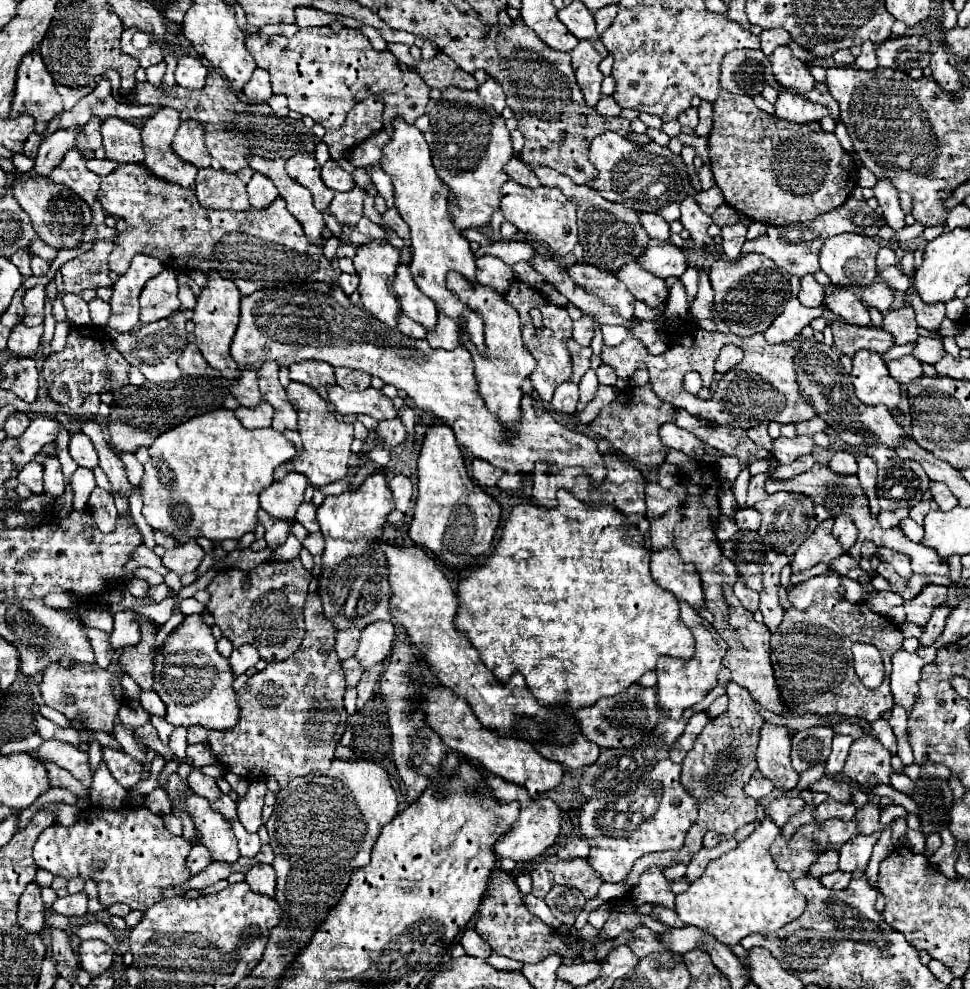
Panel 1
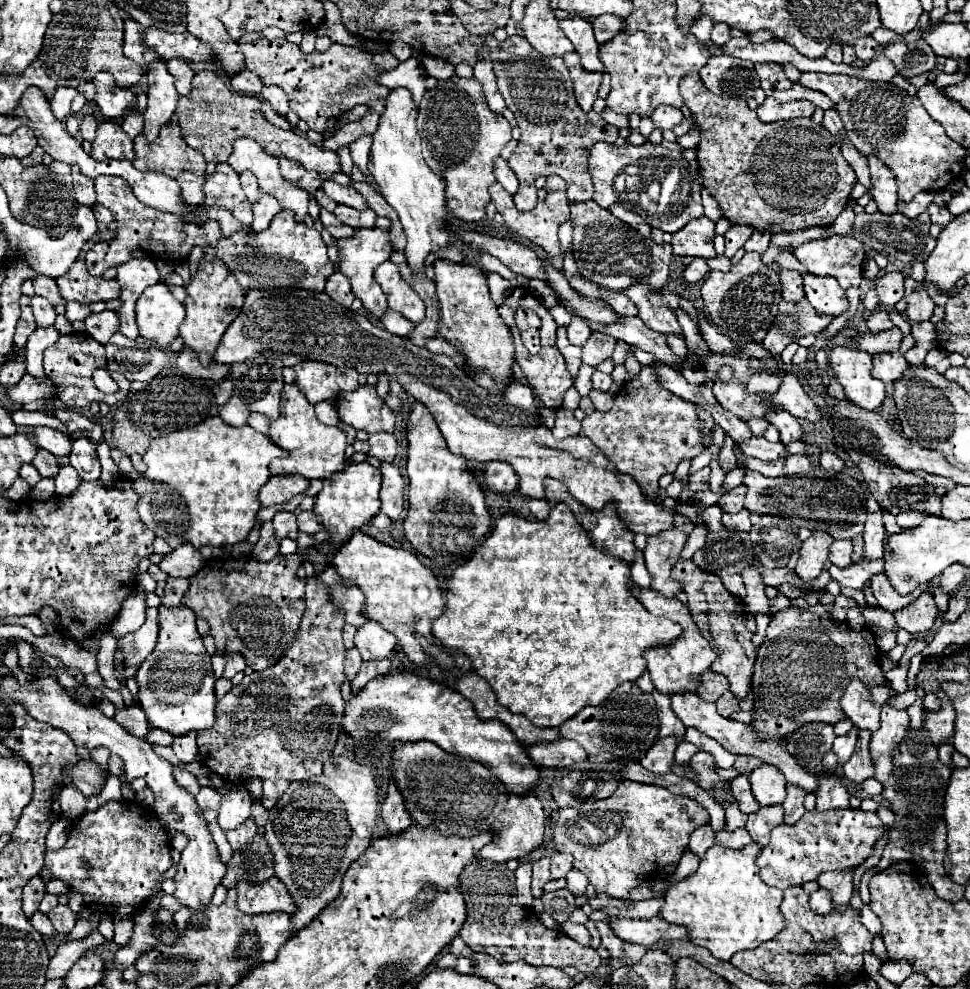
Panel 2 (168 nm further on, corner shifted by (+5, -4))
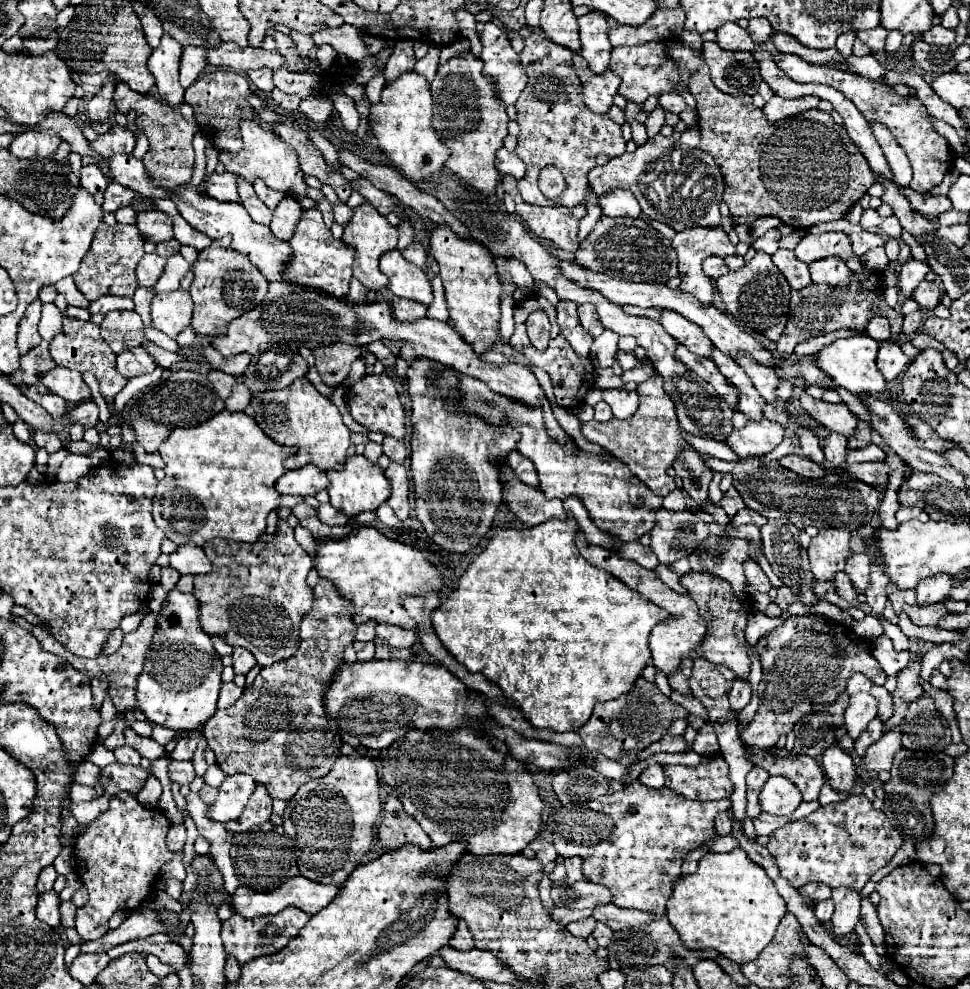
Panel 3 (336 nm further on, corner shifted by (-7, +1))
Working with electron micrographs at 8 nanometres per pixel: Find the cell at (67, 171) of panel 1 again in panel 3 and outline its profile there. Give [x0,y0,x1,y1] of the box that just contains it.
[80,165,108,203]

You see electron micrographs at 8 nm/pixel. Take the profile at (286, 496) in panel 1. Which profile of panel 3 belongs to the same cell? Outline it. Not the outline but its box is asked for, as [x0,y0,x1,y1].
[276,465,328,495]

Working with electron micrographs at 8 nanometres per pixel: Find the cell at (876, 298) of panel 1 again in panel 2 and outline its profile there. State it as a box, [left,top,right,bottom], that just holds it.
[876,272,904,306]

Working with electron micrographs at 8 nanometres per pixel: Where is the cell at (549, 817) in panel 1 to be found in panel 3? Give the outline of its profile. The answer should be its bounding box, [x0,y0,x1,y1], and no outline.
[370,731,542,855]

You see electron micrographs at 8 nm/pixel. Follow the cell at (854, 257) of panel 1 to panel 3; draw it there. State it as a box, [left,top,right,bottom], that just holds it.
[794,233,854,265]

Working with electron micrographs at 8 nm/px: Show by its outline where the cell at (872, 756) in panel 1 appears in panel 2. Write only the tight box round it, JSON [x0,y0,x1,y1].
[844,730,874,782]

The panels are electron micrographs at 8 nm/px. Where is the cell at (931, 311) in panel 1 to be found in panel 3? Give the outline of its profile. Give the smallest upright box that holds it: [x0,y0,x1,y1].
[912,281,940,309]

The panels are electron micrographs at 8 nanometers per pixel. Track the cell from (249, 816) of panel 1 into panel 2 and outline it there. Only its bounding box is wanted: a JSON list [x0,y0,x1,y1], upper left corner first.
[218,786,252,830]

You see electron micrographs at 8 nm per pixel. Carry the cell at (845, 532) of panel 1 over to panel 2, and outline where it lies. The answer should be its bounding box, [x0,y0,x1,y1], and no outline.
[830,540,852,568]

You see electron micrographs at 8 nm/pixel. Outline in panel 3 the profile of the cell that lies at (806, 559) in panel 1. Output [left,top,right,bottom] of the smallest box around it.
[808,529,850,579]

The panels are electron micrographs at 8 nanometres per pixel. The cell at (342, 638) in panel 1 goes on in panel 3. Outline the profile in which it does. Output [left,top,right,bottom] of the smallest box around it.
[356,621,376,641]

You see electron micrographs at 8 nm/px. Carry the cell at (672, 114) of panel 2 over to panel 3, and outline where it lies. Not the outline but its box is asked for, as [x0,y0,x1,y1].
[658,93,686,115]

